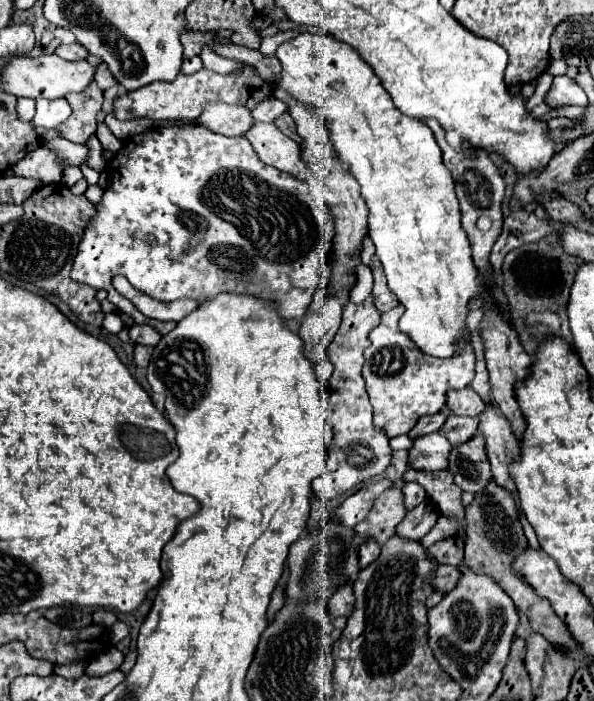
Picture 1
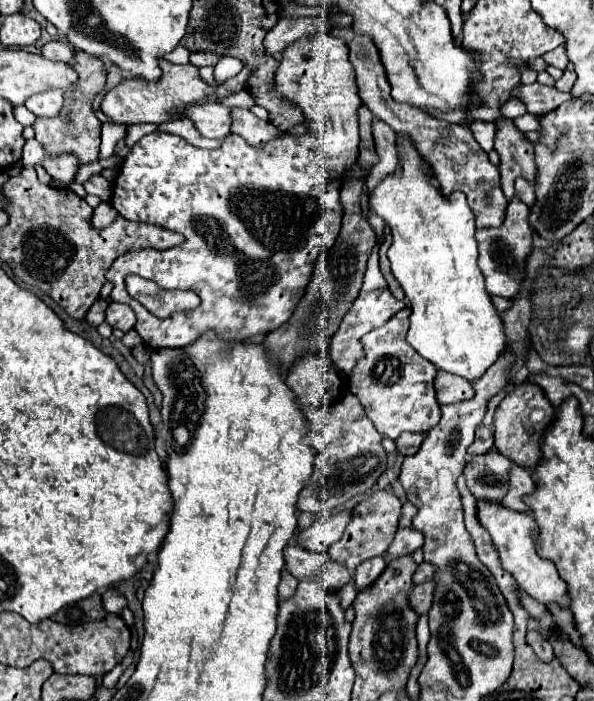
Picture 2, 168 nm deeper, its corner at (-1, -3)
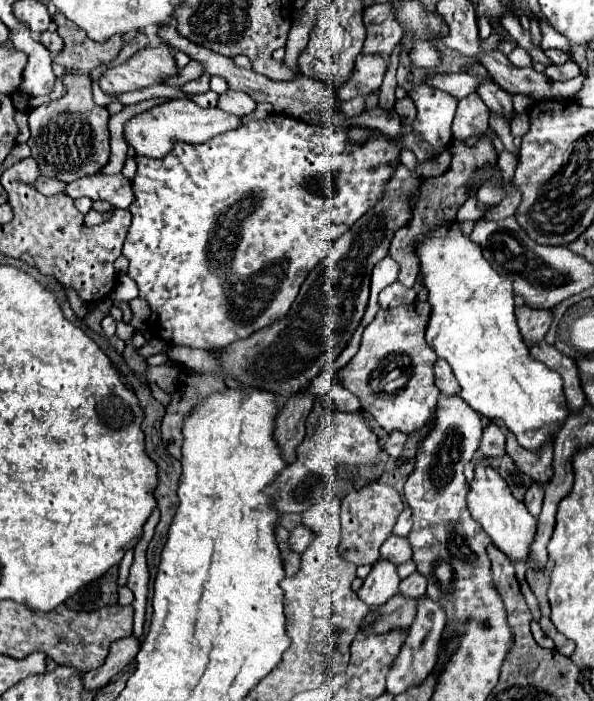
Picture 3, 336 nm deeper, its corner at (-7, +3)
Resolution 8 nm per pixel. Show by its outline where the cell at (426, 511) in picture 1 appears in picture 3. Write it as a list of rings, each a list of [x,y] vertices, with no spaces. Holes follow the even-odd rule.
[[[391,535],[383,545],[381,545],[381,559],[385,561],[391,561],[393,565],[399,565],[399,563],[405,563],[405,561],[411,561],[411,545],[407,539],[401,539],[397,535]]]

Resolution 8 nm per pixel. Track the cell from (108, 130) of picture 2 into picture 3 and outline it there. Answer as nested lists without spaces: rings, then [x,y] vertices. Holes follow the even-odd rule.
[[[203,73],[199,79],[189,81],[189,83],[183,85],[181,89],[183,89],[185,93],[205,93],[205,91],[209,91],[209,79],[211,79],[211,75],[209,75],[209,73]]]

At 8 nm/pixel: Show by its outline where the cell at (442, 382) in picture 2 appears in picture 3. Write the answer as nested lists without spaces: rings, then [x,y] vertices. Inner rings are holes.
[[[441,357],[435,361],[435,383],[443,395],[457,395],[461,391],[461,387],[457,387],[457,379],[451,367]]]

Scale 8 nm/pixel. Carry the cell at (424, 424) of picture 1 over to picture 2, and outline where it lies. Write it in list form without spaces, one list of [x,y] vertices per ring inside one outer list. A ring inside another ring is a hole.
[[[403,433],[395,443],[397,443],[397,451],[403,455],[413,455],[419,445],[423,443],[423,433]]]

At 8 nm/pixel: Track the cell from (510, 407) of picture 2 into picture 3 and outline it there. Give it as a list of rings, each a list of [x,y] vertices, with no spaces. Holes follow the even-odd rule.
[[[509,435],[507,437],[507,455],[535,483],[545,485],[551,479],[551,475],[553,475],[553,469],[551,469],[553,447],[551,445],[549,447],[543,447],[541,451],[527,451],[527,449],[523,449],[517,443],[517,439],[513,439],[513,435]]]

